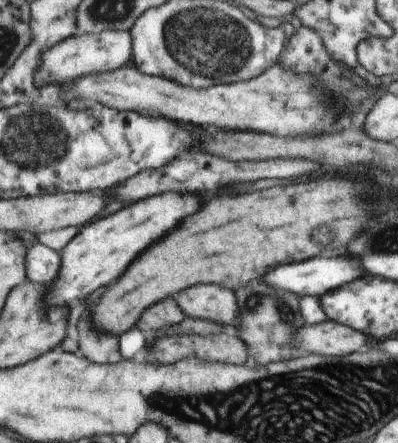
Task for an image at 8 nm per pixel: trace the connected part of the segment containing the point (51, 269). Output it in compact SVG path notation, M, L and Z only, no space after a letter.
M40 243L30 246L26 256L28 281L50 284L58 278L60 272L60 253Z

